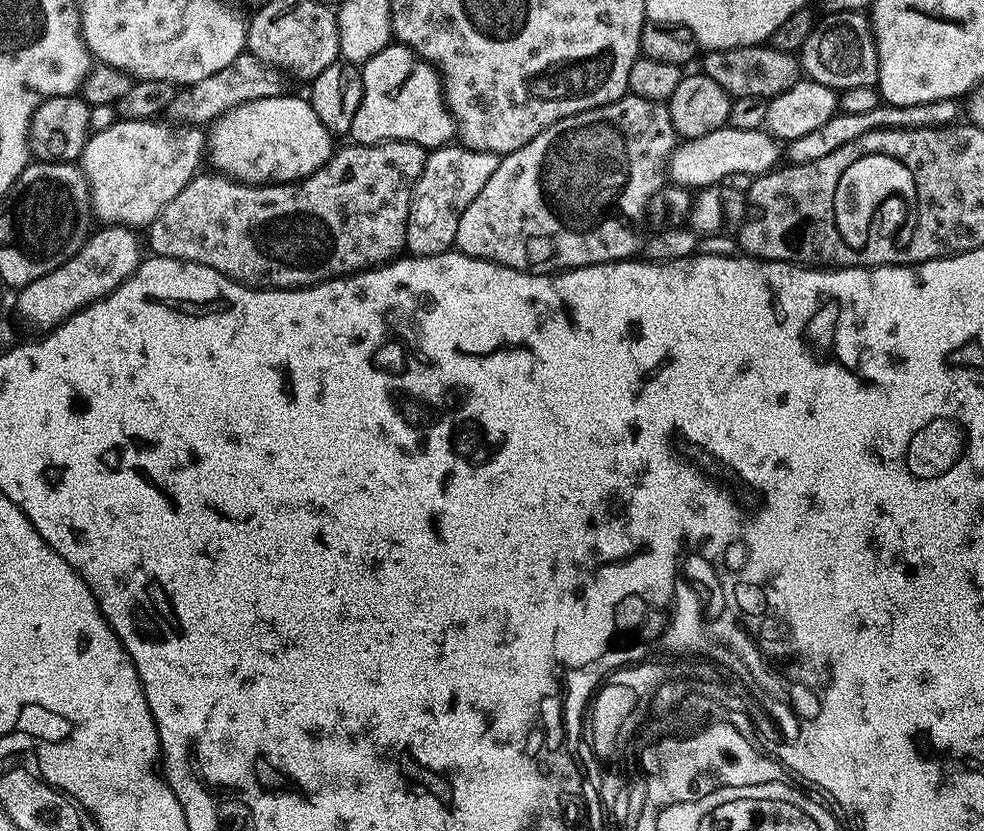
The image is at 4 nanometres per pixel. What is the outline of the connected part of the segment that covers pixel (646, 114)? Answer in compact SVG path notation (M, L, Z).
M625 94L620 100L607 104L601 108L591 108L585 112L579 112L573 116L562 118L554 122L542 134L538 134L526 146L514 150L509 156L501 159L498 170L490 174L490 182L478 190L478 198L466 206L466 214L462 214L462 222L458 222L458 234L455 247L459 251L473 256L476 260L489 260L495 264L501 264L507 268L513 268L516 272L534 272L537 274L556 274L561 270L574 268L587 268L589 264L610 264L617 260L627 260L637 251L636 223L642 220L646 207L653 194L659 192L662 187L662 165L666 157L671 155L673 148L678 143L678 137L674 126L670 122L670 114L664 104L655 104L646 98L638 98L631 94Z

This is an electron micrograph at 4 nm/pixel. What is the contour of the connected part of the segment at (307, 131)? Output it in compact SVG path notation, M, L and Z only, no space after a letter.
M287 94L235 104L211 121L209 128L212 129L206 132L207 162L209 160L216 167L213 169L219 175L241 184L263 186L269 181L299 182L305 176L317 172L334 151L334 137L326 130L326 126L322 126L322 122L318 122L318 114L314 114L311 103L307 99L299 100Z

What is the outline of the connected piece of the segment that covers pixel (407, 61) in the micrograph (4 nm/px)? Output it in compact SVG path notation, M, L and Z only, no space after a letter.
M389 42L362 65L362 102L354 114L351 139L358 144L383 144L385 140L413 140L426 150L445 147L453 139L454 125L444 103L435 68L417 58L399 42Z

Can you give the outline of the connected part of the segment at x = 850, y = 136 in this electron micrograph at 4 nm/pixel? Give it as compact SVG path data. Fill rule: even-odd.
M935 100L925 104L914 106L902 106L896 108L893 104L884 104L881 107L870 110L870 114L846 114L837 111L835 116L826 118L823 126L817 126L810 130L810 134L802 134L802 138L794 138L787 141L788 164L805 164L806 162L818 162L818 158L826 158L826 154L834 154L834 150L846 146L846 142L852 142L854 138L860 138L866 132L872 132L875 128L941 128L945 124L953 123L957 119L956 102L951 100Z

